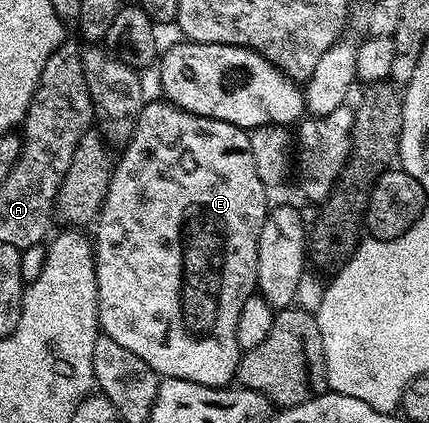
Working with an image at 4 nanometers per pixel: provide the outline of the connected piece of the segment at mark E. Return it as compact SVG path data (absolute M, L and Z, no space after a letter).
M160 100L161 102L146 101L143 109L139 112L137 123L133 129L133 135L129 137L128 142L124 143L121 159L116 159L113 167L113 175L111 176L111 184L107 188L107 196L105 202L101 205L101 213L96 219L97 238L95 234L95 261L97 264L97 321L103 334L110 337L111 340L121 345L126 350L135 353L140 360L146 361L151 369L161 378L182 378L183 380L191 380L195 384L203 384L204 386L224 386L228 387L230 383L236 379L237 366L241 363L241 355L243 351L239 348L239 340L236 336L236 329L239 325L239 312L243 312L243 303L251 297L257 290L257 261L259 260L259 232L263 228L263 220L267 213L267 205L265 206L265 193L267 187L261 182L259 176L256 175L255 161L252 159L251 144L249 143L250 131L240 130L235 124L227 124L223 120L215 120L214 118L204 118L198 114L189 114L183 108L176 106L174 102L168 100Z

